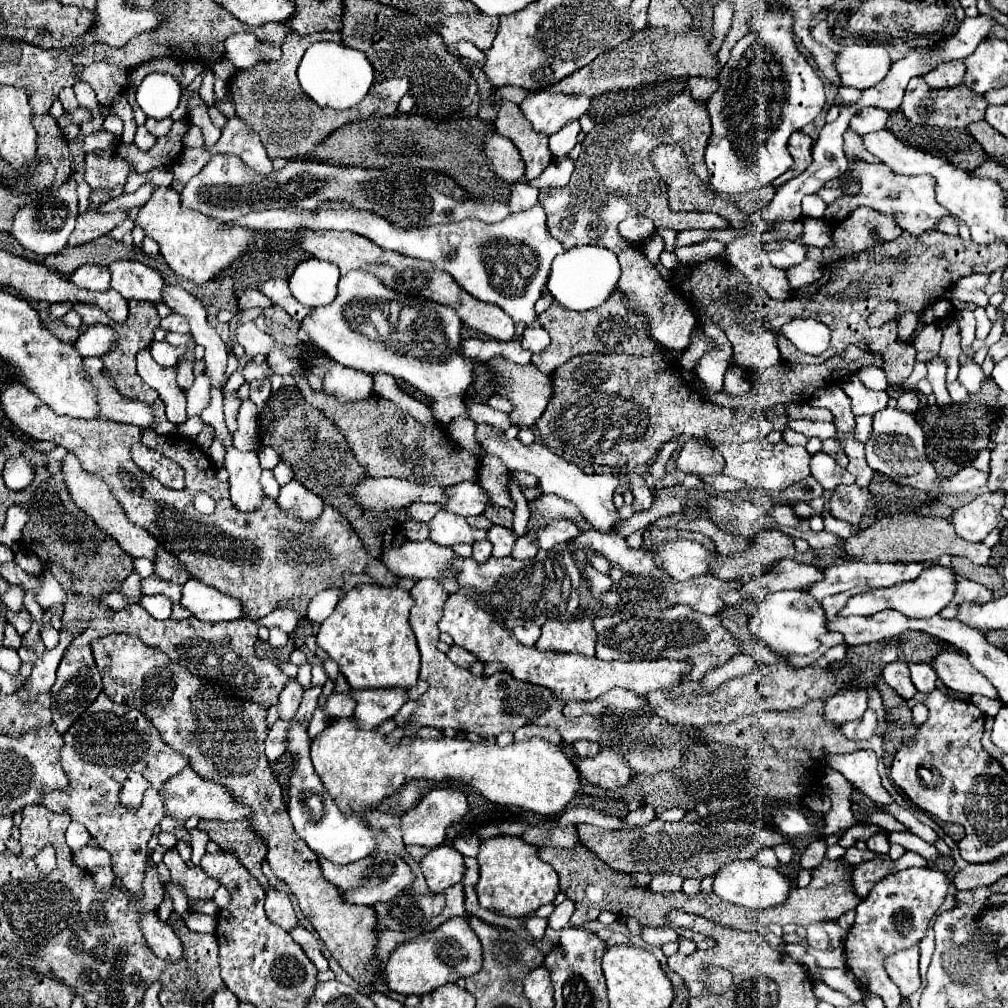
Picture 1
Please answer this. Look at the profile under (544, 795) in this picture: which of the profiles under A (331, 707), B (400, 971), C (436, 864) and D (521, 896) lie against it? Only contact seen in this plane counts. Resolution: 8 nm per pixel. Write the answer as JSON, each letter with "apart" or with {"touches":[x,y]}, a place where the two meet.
{"A":{"touches":[343,718]},"B":"apart","C":"apart","D":"apart"}

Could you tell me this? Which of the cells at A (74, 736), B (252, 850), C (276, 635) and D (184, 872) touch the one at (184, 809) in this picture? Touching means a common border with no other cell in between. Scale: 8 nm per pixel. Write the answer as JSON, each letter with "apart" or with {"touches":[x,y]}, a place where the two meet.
{"A":{"touches":[163,787]},"B":{"touches":[221,821]},"C":"apart","D":"apart"}

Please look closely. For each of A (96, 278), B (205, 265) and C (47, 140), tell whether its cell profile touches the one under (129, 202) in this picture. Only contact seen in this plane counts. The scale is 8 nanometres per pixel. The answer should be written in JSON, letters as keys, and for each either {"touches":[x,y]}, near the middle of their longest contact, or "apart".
{"A":"apart","B":{"touches":[149,199]},"C":"apart"}

